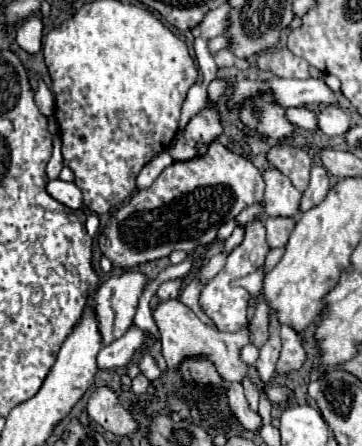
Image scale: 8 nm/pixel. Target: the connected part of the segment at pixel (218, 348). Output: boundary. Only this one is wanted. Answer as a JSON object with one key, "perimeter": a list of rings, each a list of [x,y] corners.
{"perimeter":[[[263,292],[258,298],[251,297],[248,301],[247,322],[246,326],[238,332],[220,332],[216,328],[210,328],[206,324],[202,324],[198,320],[198,316],[180,300],[162,300],[156,304],[154,308],[154,320],[156,326],[160,330],[160,344],[162,344],[162,356],[166,360],[166,366],[170,370],[174,370],[178,366],[178,362],[182,362],[186,356],[198,356],[198,354],[206,354],[210,360],[214,360],[218,372],[222,374],[222,378],[226,382],[242,382],[244,378],[250,378],[260,392],[266,394],[266,398],[272,404],[290,404],[294,398],[294,392],[288,386],[280,386],[274,382],[262,382],[262,378],[258,376],[258,370],[250,364],[244,364],[240,360],[240,348],[250,343],[249,339],[249,324],[254,316],[254,311],[260,301],[265,301]]]}

